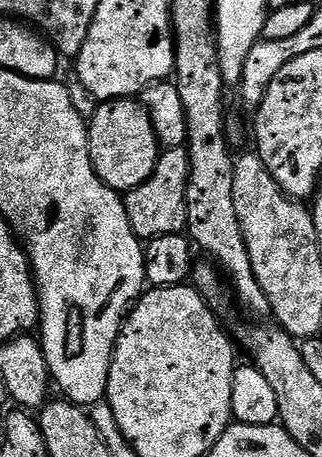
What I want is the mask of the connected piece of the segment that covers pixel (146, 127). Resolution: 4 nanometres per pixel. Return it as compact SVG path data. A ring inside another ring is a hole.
M137 99L103 101L98 104L93 118L87 122L89 154L97 178L107 187L124 195L139 187L157 166L159 146L149 112Z

